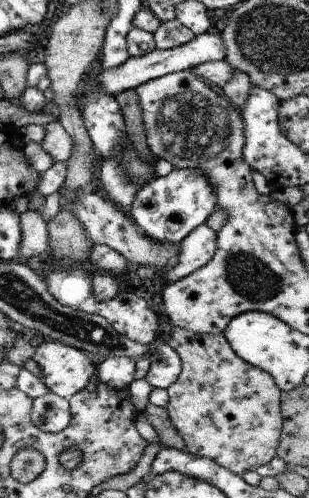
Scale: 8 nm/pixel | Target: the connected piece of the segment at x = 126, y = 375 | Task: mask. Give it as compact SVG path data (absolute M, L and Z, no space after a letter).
M126 356L109 357L98 362L99 379L111 389L125 389L135 381L136 361Z

